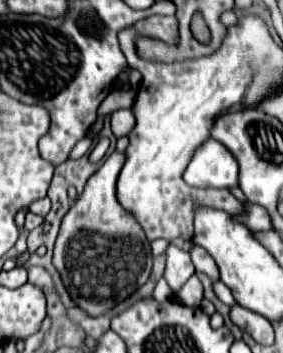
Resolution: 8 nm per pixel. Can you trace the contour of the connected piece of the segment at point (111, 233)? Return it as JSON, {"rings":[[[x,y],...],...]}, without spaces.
{"rings":[[[114,151],[88,179],[84,193],[64,215],[54,245],[54,267],[60,271],[74,303],[92,317],[116,307],[142,287],[152,269],[150,241],[144,237],[144,229],[116,197],[116,181],[124,161],[126,153]]]}

